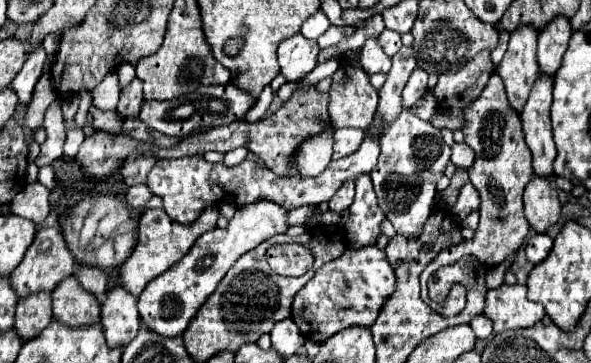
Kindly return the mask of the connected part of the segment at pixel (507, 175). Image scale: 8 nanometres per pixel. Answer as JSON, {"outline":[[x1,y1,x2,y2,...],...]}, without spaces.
{"outline":[[497,73,489,79,489,85,483,89,481,97,467,105,465,109,465,127,463,127,465,143,475,151,475,163,469,169,469,179,473,187,481,195,479,205,479,227,475,231,475,237,469,241,459,243,457,247,443,249,439,255,443,259,435,259,427,265,423,275,423,285,427,287,427,279,441,267,457,263,461,257,471,255,479,259,479,263,487,267,501,265,509,255,517,253,523,245,529,223,523,215,523,189,533,177,531,167,531,151,527,149,523,131,521,131,521,119,519,115,509,107,503,81]]}

